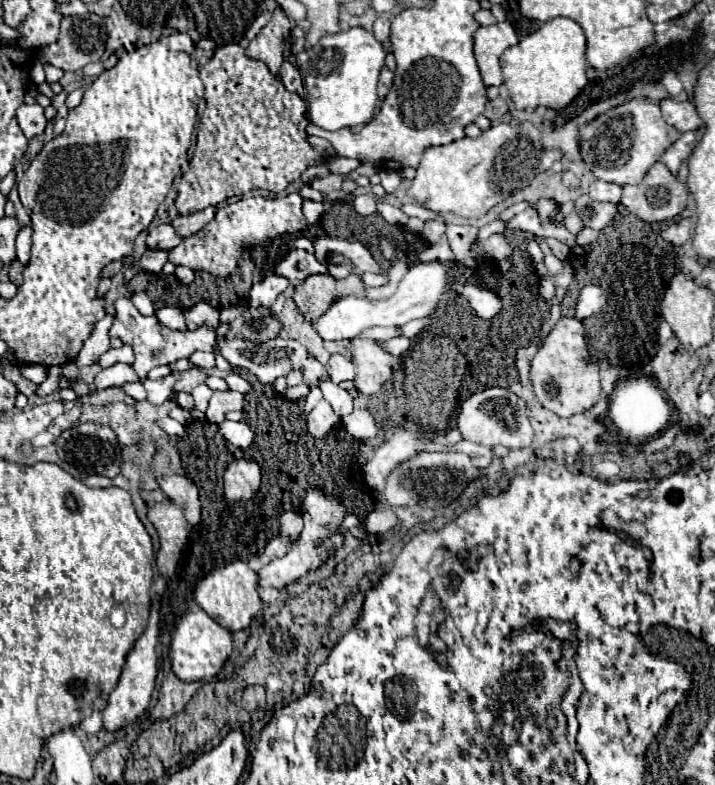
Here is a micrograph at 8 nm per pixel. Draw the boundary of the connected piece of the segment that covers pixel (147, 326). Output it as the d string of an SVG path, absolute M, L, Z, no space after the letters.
M119 298L115 302L117 314L113 320L113 326L109 328L109 336L111 338L119 338L123 344L129 344L135 350L135 358L137 358L137 376L139 380L145 380L147 374L161 364L173 364L179 358L189 358L193 352L197 350L205 350L205 352L213 352L215 346L215 328L197 328L197 330L187 330L187 332L175 332L169 330L167 326L163 326L161 322L149 322L149 318L141 316L139 310L133 306L133 302L129 298Z

